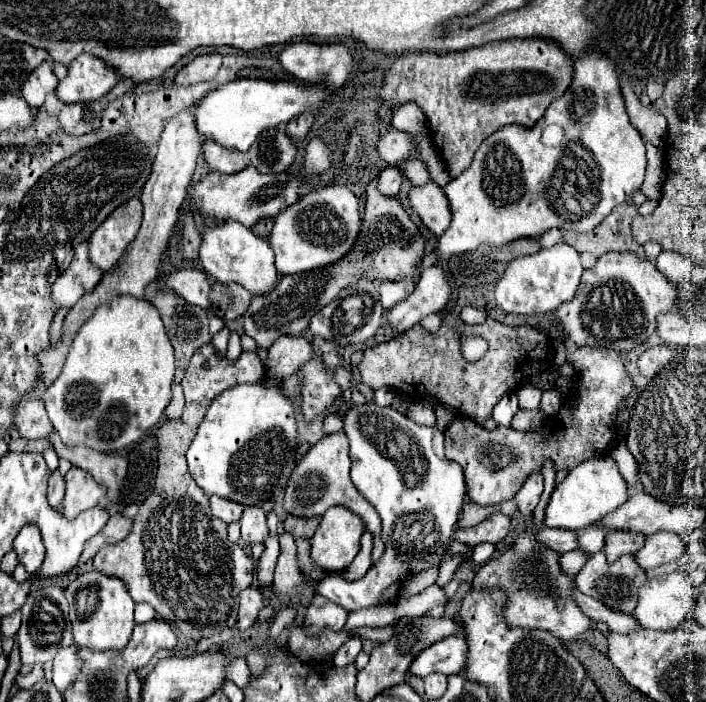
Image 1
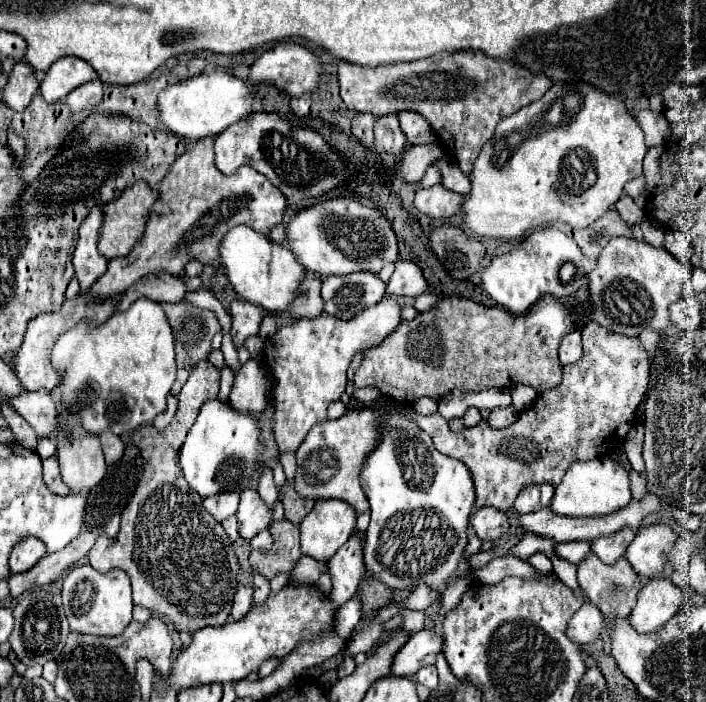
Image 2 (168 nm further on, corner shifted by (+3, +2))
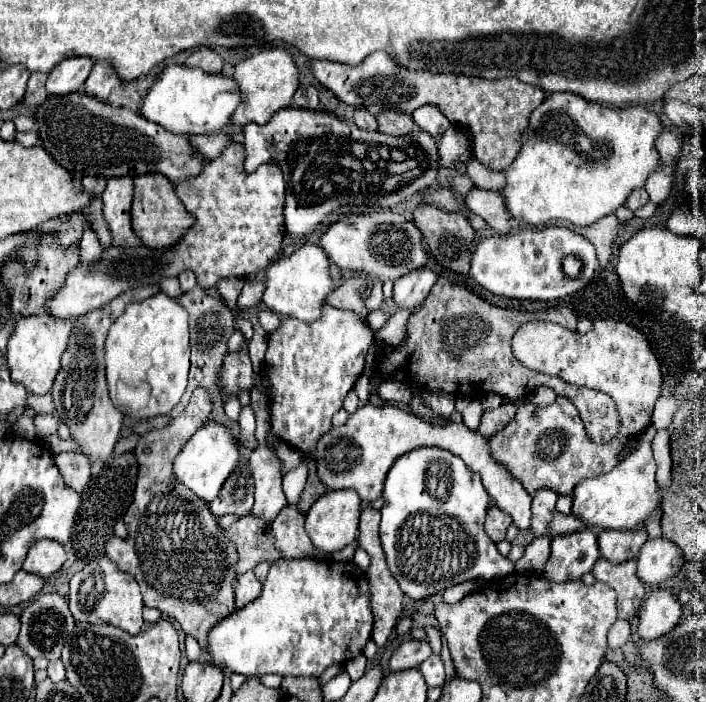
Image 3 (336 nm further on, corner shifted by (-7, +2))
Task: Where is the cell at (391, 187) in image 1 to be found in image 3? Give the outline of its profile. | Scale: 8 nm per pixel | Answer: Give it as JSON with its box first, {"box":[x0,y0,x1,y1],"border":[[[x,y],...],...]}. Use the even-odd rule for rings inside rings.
{"box":[438,126,470,168],"border":[[[450,126],[438,140],[438,158],[442,168],[456,168],[470,160],[470,134],[464,128]]]}

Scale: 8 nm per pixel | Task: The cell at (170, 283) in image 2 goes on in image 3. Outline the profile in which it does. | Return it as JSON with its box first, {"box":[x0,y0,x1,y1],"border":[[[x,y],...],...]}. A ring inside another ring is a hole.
{"box":[52,284,160,464],"border":[[[158,284],[146,286],[144,290],[136,288],[124,292],[122,296],[116,296],[106,308],[88,312],[86,316],[80,316],[74,322],[74,340],[70,340],[70,348],[66,350],[66,356],[62,356],[62,372],[58,372],[56,376],[52,394],[60,420],[70,428],[72,440],[80,446],[82,454],[90,458],[90,462],[106,464],[112,458],[122,428],[122,414],[118,412],[118,408],[112,406],[104,378],[104,340],[108,328],[124,312],[124,306],[128,302],[140,302],[148,296],[154,296],[156,292],[160,292]]]}

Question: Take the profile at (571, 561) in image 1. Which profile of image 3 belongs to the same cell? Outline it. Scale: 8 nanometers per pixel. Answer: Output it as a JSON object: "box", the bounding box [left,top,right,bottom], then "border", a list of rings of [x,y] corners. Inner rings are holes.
{"box":[516,536,550,574],"border":[[[550,536],[534,538],[532,544],[526,546],[522,560],[516,562],[516,570],[526,572],[526,574],[540,574],[548,562],[548,558],[550,558],[550,547]]]}

